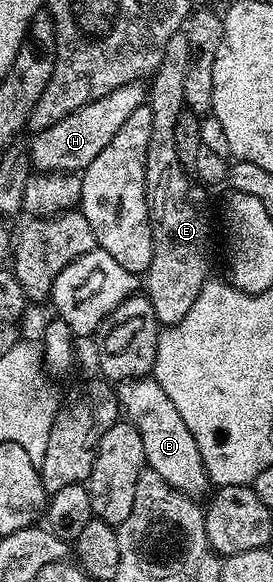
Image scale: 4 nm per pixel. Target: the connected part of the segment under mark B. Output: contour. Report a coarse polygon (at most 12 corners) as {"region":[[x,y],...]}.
{"region":[[154,377],[125,379],[123,418],[147,470],[197,501],[209,494],[202,453]]}

